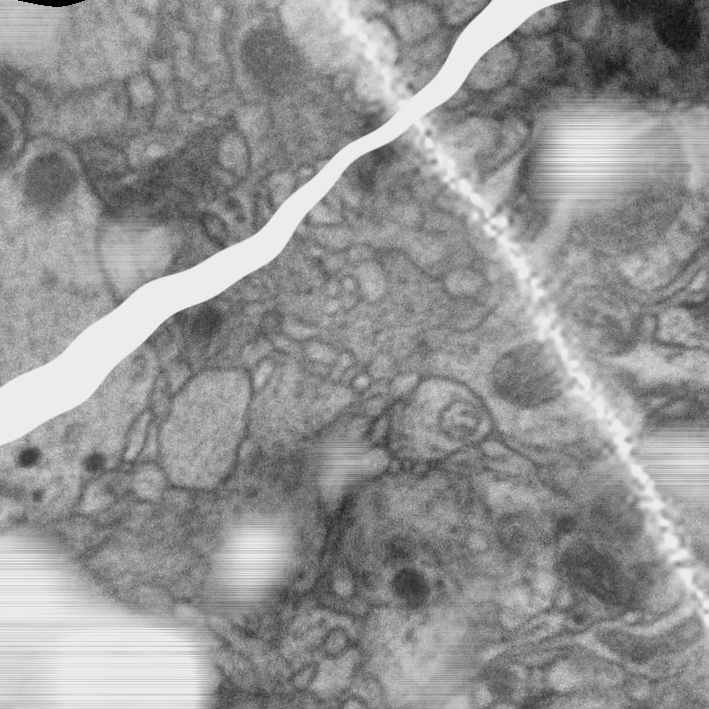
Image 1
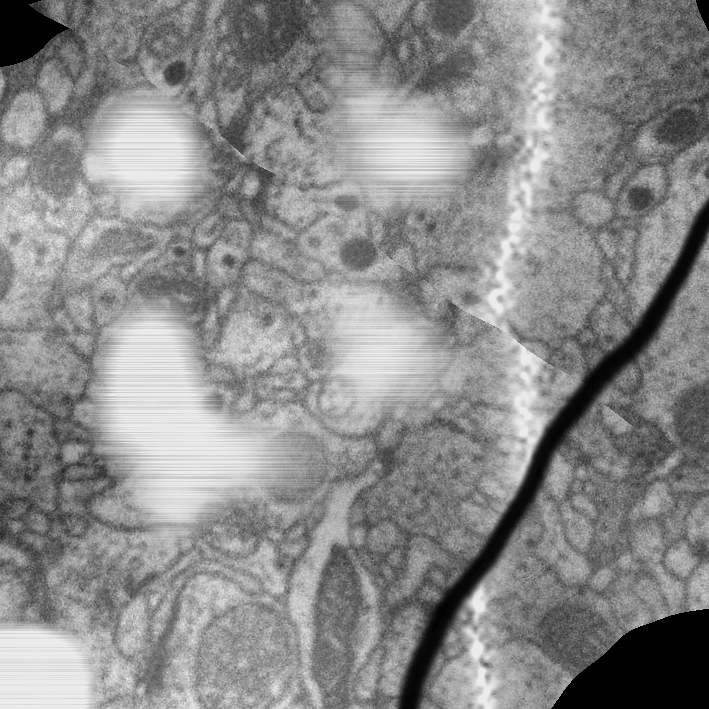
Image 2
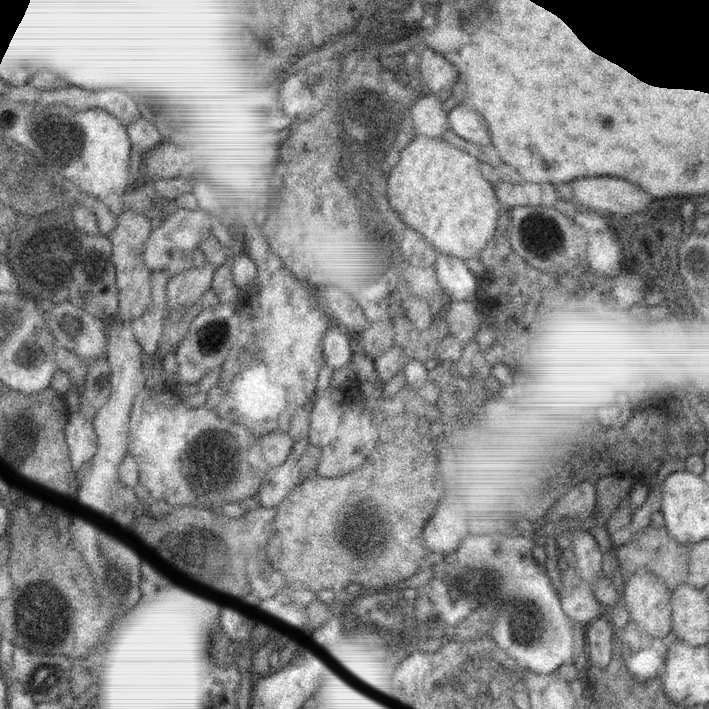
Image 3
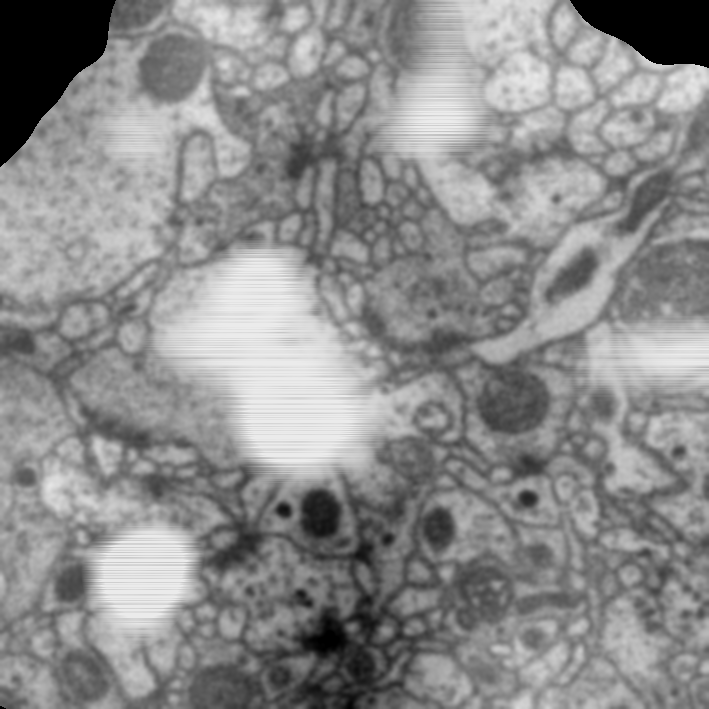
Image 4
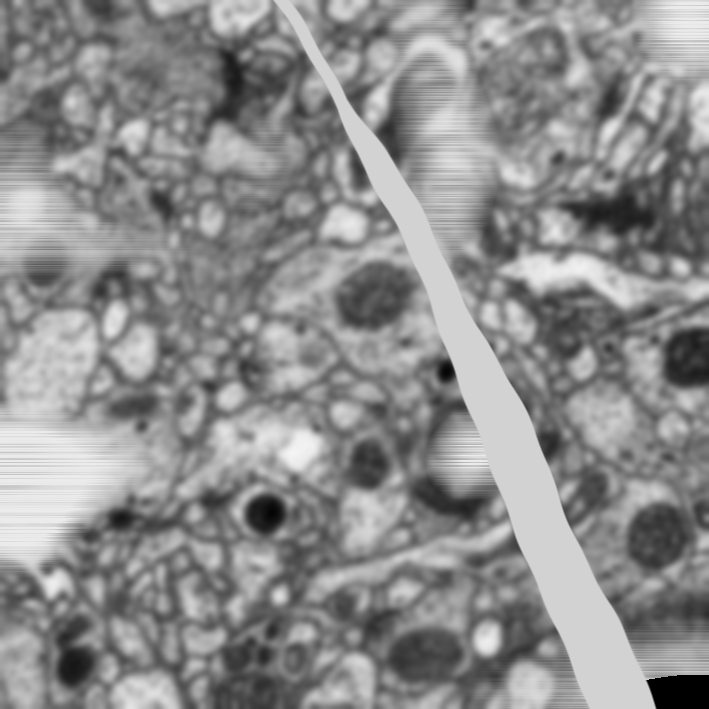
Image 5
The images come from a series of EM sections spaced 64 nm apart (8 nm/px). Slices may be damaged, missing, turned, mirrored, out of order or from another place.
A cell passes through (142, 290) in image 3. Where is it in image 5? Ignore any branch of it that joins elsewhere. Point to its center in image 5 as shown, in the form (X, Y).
(195, 640)

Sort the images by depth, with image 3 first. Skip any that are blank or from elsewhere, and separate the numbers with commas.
3, 5, 1, 2, 4

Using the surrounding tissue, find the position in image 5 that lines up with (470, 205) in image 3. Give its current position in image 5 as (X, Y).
(46, 338)

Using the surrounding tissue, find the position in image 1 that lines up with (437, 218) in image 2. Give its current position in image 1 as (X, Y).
(291, 539)

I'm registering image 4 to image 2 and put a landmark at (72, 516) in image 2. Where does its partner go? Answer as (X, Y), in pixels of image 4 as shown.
(708, 504)

